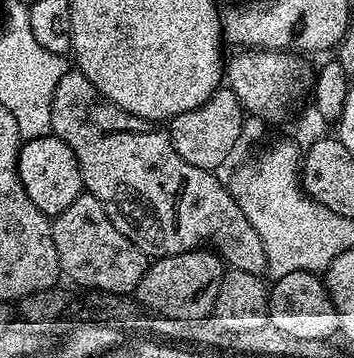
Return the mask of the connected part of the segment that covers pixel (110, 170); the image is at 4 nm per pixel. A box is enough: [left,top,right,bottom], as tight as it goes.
[50,71,267,275]

